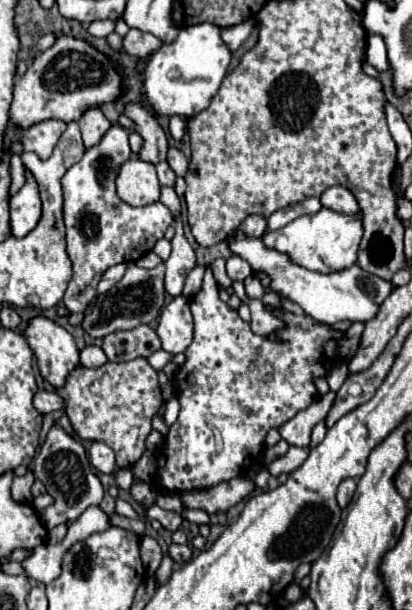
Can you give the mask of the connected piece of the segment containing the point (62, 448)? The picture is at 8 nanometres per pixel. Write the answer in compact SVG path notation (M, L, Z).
M56 424L50 428L44 444L40 446L40 452L34 456L32 472L38 480L44 482L48 494L54 498L54 506L48 506L42 512L42 520L48 530L52 530L58 524L64 524L68 520L76 520L88 506L100 504L102 500L102 484L96 474L92 474L86 450L80 442L76 442L72 436L66 434L66 430Z

